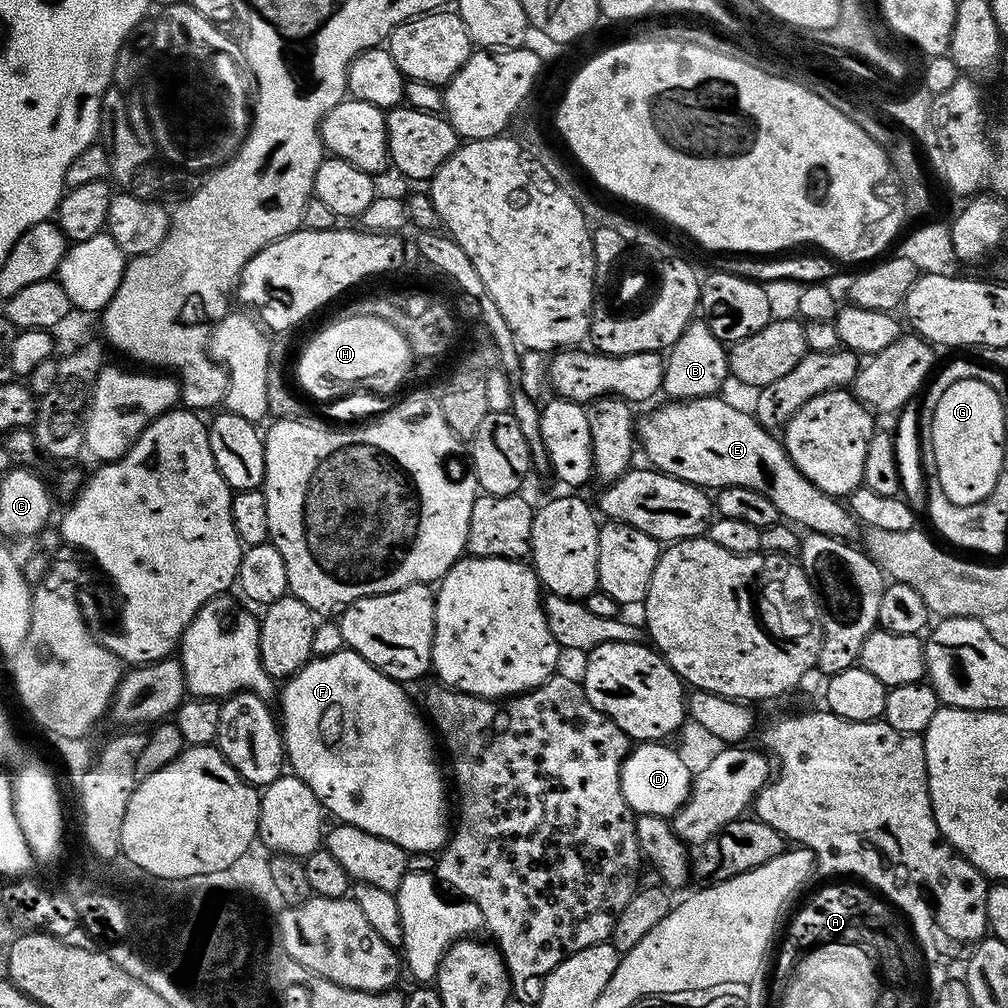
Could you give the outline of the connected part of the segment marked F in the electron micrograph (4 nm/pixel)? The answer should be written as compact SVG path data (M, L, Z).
M341 650L329 656L317 656L302 665L297 672L283 681L278 692L280 700L280 712L278 708L278 723L284 737L284 754L287 767L291 775L297 776L320 800L325 813L341 824L358 826L358 830L366 830L370 834L378 834L378 838L390 838L390 842L398 842L410 854L416 852L439 853L440 849L448 843L450 835L450 804L444 801L444 780L440 777L440 768L436 765L436 748L433 733L426 723L425 717L412 705L410 697L404 693L405 685L399 680L391 680L384 672L380 672L366 658L362 658L357 652Z

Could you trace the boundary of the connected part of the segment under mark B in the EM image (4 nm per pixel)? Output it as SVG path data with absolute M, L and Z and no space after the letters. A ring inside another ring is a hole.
M694 318L686 326L686 330L682 330L678 342L667 349L664 356L662 392L672 402L714 396L721 391L724 379L727 381L729 376L728 348L725 341L719 340L702 318Z

